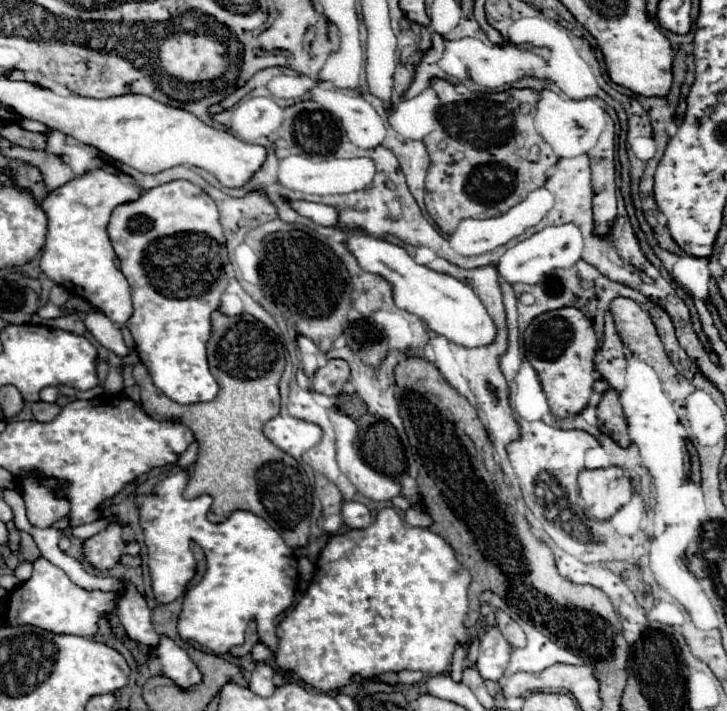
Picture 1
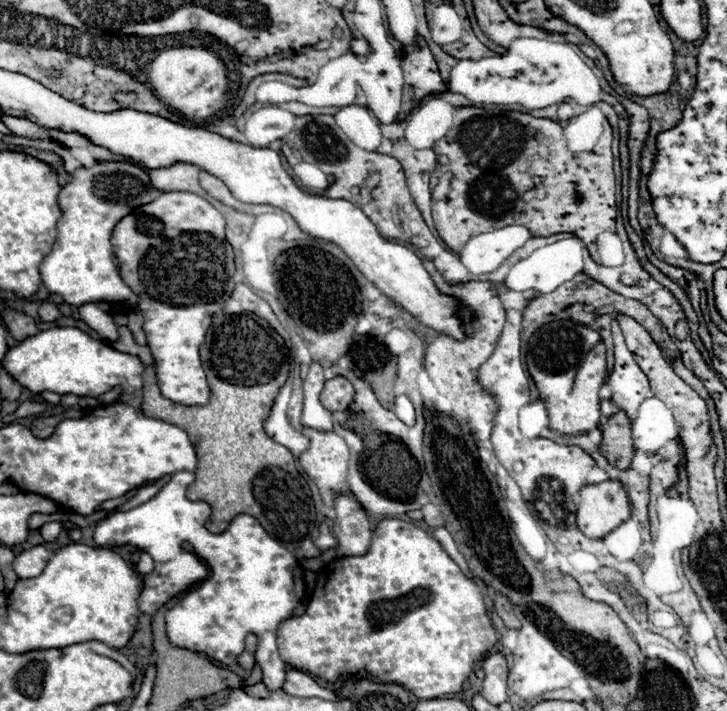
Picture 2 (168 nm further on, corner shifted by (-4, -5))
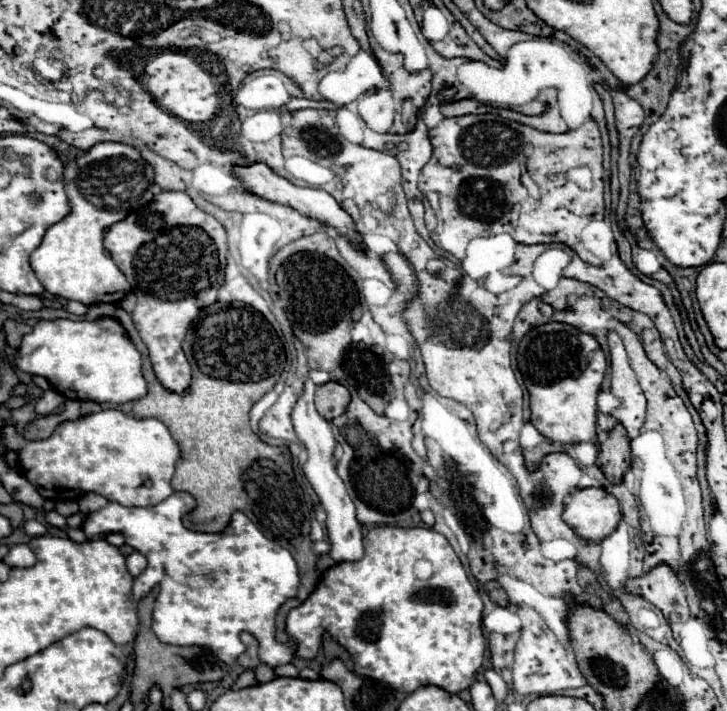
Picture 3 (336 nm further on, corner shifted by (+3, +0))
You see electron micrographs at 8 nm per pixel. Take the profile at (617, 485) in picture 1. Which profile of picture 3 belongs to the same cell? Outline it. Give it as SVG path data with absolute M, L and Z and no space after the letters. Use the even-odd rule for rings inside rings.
M603 487L577 489L569 495L563 521L583 539L601 541L621 519L619 501Z

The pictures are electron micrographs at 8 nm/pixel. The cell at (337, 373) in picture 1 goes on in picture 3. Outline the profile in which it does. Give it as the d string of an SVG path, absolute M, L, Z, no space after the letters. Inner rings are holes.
M329 381L329 383L323 383L317 387L315 405L317 405L317 411L325 419L339 417L345 411L345 407L349 405L349 401L351 401L349 391L337 381Z

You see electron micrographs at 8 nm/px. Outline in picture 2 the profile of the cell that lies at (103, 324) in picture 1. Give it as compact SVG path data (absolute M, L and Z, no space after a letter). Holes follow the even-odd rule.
M82 304L80 306L80 318L100 334L102 340L106 342L114 342L118 338L118 330L116 324L112 320L112 316L104 310L100 310L96 304Z

